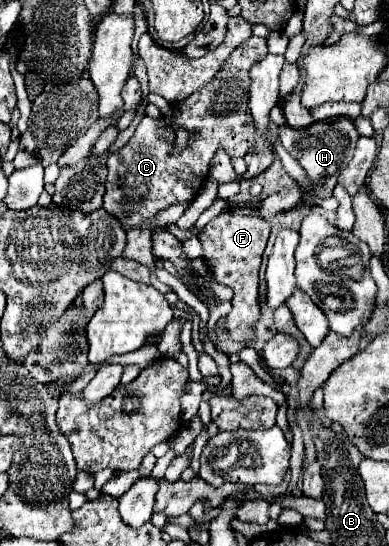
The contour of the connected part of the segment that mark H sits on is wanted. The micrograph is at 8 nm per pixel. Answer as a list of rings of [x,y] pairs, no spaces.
[[[336,118],[330,122],[314,122],[308,128],[290,128],[288,124],[280,126],[280,142],[288,150],[292,158],[300,162],[300,166],[308,172],[312,178],[312,192],[306,192],[306,202],[330,198],[332,190],[336,186],[338,174],[346,168],[346,164],[352,160],[358,132],[350,118]]]

